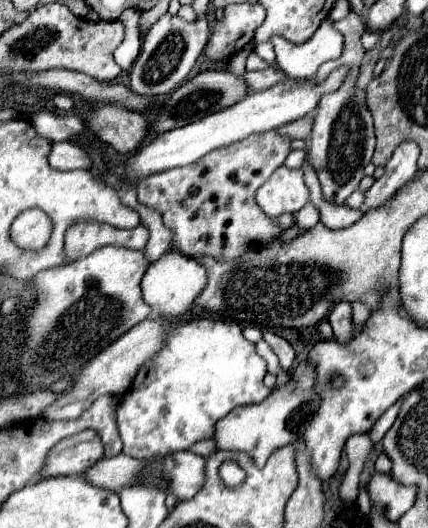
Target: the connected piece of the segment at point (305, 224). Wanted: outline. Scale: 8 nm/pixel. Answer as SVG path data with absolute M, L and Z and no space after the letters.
M306 204L304 210L298 210L294 214L294 226L300 230L310 230L318 222L318 210L312 204Z

